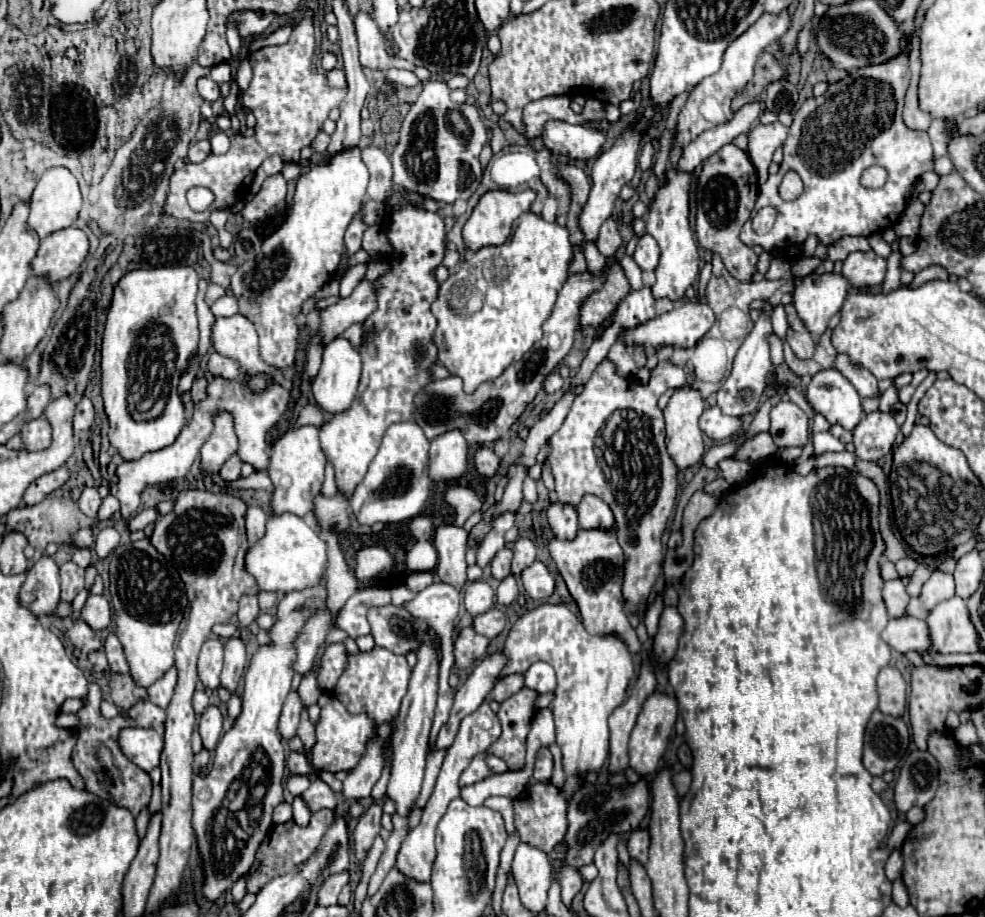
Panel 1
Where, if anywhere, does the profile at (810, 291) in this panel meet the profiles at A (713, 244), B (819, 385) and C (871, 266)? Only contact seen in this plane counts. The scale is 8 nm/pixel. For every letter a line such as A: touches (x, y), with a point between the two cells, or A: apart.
A: apart
B: apart
C: touches (846, 280)

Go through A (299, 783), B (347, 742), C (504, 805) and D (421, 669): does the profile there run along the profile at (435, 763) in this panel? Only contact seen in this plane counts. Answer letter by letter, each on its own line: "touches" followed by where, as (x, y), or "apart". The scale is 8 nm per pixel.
A: apart
B: apart
C: apart
D: touches (423, 777)

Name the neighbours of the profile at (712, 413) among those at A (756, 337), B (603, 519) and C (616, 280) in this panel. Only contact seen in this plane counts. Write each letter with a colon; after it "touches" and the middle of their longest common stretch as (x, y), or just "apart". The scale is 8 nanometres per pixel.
A: touches (726, 413)
B: apart
C: apart

